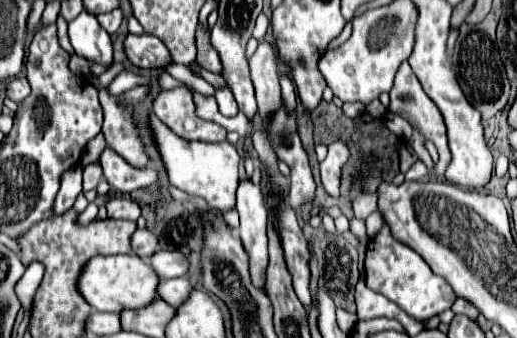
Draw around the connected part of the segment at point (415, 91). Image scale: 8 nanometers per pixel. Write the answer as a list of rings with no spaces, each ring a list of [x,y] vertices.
[[[402,62],[402,68],[398,68],[398,74],[394,78],[394,86],[390,90],[390,106],[388,106],[388,112],[392,114],[398,114],[402,118],[406,118],[420,134],[424,134],[430,142],[434,142],[438,154],[440,154],[440,160],[436,162],[436,166],[428,172],[430,178],[436,178],[436,176],[442,176],[448,162],[450,162],[450,150],[448,150],[448,138],[446,138],[446,126],[444,126],[444,120],[442,120],[442,114],[440,110],[436,108],[436,104],[426,96],[426,92],[422,90],[418,78],[414,76],[412,68],[408,66],[408,62]]]

